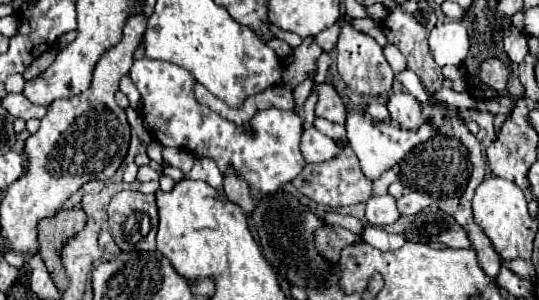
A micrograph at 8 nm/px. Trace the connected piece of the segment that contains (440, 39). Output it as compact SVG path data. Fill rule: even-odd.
M459 21L437 23L429 35L429 49L439 67L461 65L469 53L469 35Z

